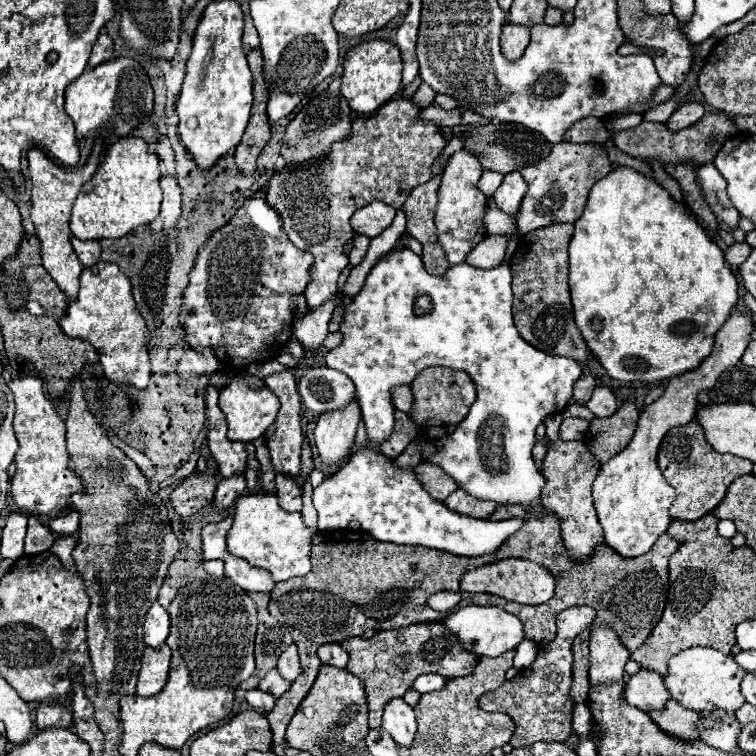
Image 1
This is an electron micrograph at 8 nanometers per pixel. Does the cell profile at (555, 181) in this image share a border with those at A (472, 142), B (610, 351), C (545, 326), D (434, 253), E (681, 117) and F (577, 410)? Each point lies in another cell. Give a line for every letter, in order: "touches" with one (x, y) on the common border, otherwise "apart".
A: touches (538, 160)
B: touches (589, 192)
C: touches (547, 226)
D: apart
E: apart
F: apart

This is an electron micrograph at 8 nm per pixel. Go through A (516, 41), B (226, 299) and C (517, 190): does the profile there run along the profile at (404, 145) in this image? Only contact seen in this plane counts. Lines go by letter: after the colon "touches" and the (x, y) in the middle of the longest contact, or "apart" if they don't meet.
A: apart
B: touches (290, 239)
C: apart

